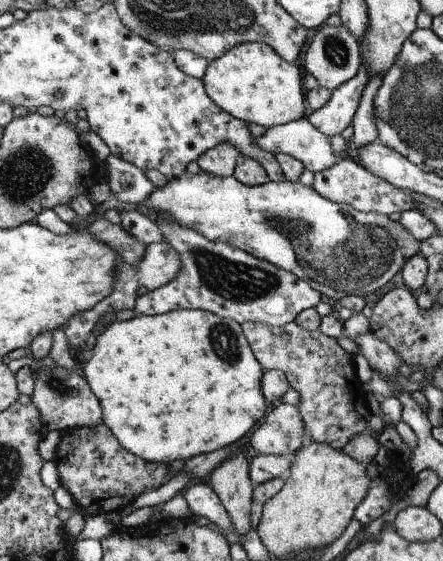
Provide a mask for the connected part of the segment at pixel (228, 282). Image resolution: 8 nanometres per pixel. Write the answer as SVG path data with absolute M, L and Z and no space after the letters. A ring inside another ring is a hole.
M115 198L104 201L100 206L102 210L137 210L149 217L159 226L166 242L180 255L181 267L176 278L159 289L137 297L136 314L161 315L178 309L202 309L232 319L238 324L252 321L279 327L295 321L303 310L316 307L318 302L324 300L322 294L290 271L249 255L228 243L209 241L194 229L181 227L172 218L158 215L144 204L123 203Z

